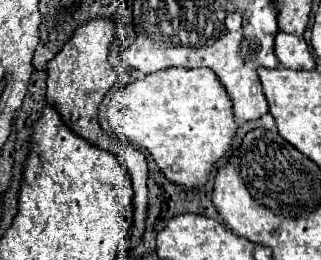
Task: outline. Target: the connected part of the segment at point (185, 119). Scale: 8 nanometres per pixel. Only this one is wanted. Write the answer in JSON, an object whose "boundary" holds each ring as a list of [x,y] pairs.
{"boundary":[[[163,69],[159,73],[149,73],[143,79],[137,79],[119,89],[113,95],[106,114],[110,128],[119,138],[147,149],[165,177],[187,189],[199,187],[207,181],[213,163],[229,151],[231,139],[237,131],[231,99],[225,95],[225,89],[211,69]]]}

